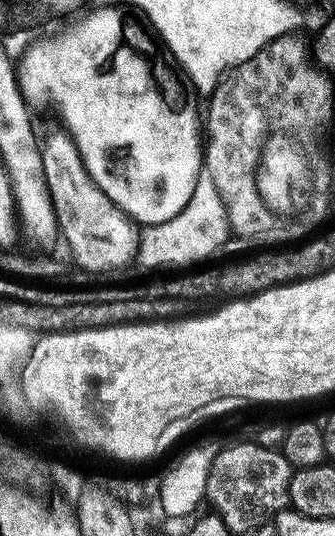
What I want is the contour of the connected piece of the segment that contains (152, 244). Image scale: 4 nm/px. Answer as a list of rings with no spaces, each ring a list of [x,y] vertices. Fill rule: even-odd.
[[[212,179],[208,181],[198,181],[196,183],[198,193],[192,191],[192,199],[184,203],[184,207],[172,219],[164,223],[147,225],[141,230],[138,241],[137,264],[142,264],[146,269],[170,269],[166,271],[182,271],[187,267],[194,267],[197,261],[206,261],[222,244],[226,241],[226,236],[231,236],[229,218],[226,216],[226,205],[222,202],[222,196],[216,191],[216,186]]]

